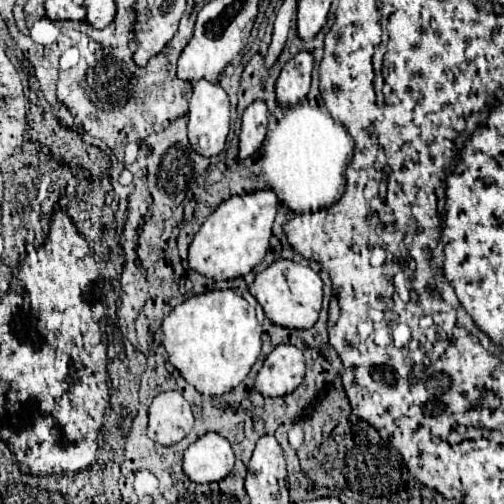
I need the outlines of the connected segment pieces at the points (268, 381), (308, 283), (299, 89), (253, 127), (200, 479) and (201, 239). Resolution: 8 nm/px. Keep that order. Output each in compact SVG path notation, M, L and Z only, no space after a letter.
M281 344L265 358L255 378L255 388L263 396L271 398L285 396L303 382L303 376L305 376L303 352L297 346Z
M277 260L267 270L255 276L253 286L249 288L253 298L263 306L265 316L283 328L311 328L321 312L321 300L323 300L323 282L317 272L313 272L309 266L295 264L291 260Z
M309 52L295 54L281 70L275 82L275 96L277 104L287 108L301 102L311 84L311 70L313 70L313 56Z
M253 102L243 112L243 124L239 134L239 160L245 160L259 150L265 132L267 132L267 106L265 102Z
M205 434L183 454L183 472L197 484L219 482L233 468L231 444L219 434Z
M257 190L245 196L231 196L203 222L189 246L189 266L211 280L233 280L249 274L267 254L271 226L277 212L273 190Z

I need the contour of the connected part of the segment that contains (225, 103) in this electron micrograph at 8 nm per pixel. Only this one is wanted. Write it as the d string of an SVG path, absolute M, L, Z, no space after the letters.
M197 80L193 84L193 96L189 100L189 142L203 156L217 156L229 134L229 98L227 92L209 80Z

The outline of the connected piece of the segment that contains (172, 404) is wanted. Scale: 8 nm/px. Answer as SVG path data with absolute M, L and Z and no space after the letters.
M161 392L149 406L149 438L161 446L181 442L193 428L189 402L179 392Z

